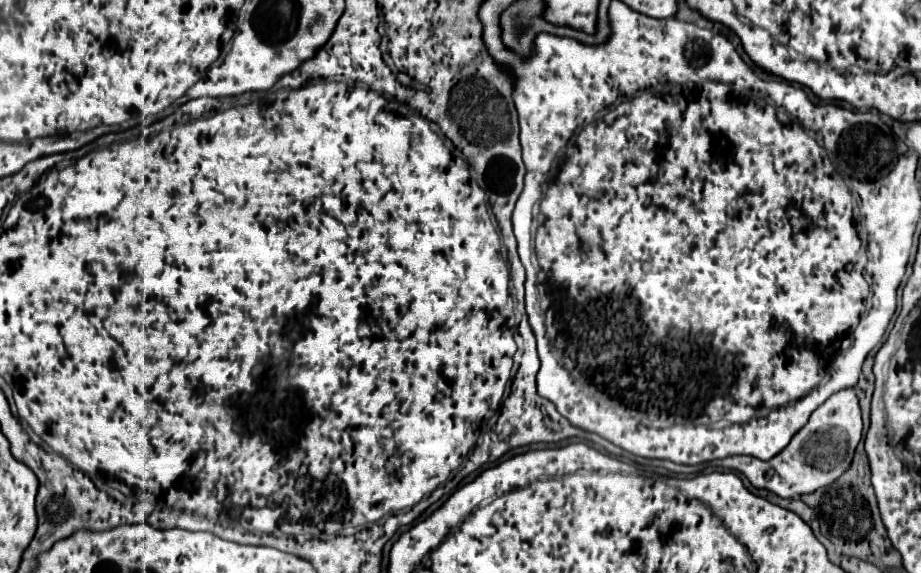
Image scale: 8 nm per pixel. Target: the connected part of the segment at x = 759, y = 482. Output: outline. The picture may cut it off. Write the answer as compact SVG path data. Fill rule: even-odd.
M854 387L834 393L834 397L828 397L828 401L824 401L820 407L826 411L814 411L808 425L804 425L804 429L792 439L792 445L788 445L788 449L784 449L784 453L772 461L756 461L752 457L726 457L724 461L714 461L710 465L740 471L756 489L768 489L784 499L800 497L804 493L812 493L824 485L830 485L848 469L852 461L854 449L862 437L862 415Z

